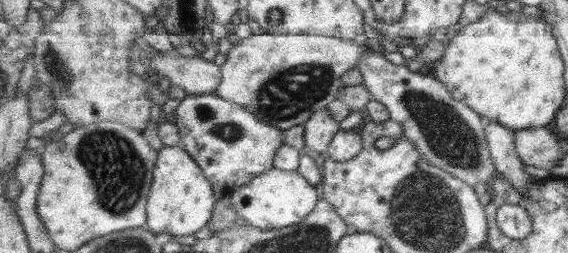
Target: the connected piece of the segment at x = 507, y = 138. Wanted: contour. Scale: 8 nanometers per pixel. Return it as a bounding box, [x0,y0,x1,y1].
[485,120,540,192]

